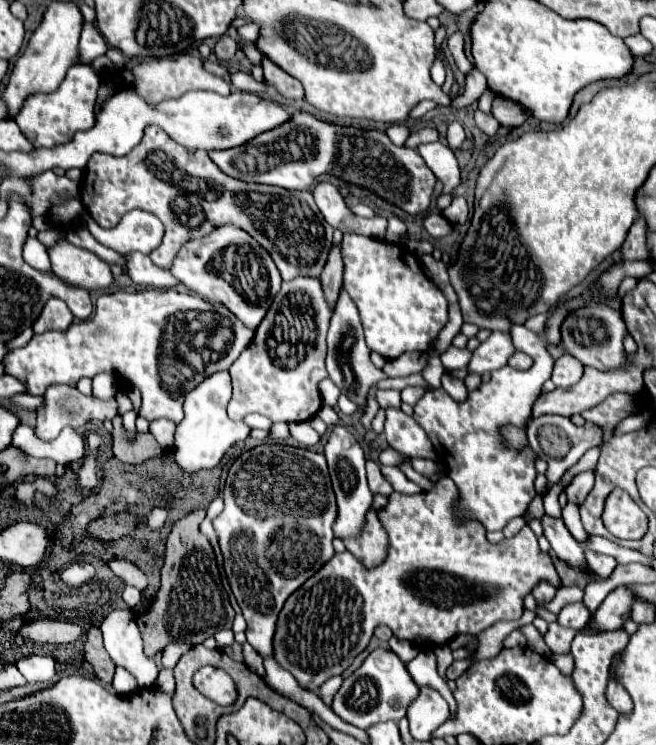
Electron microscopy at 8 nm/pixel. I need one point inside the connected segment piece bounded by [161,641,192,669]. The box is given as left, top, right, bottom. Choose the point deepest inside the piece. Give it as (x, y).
(172, 654)

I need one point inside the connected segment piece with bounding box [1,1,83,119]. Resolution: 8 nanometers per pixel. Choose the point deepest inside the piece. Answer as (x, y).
(52, 49)

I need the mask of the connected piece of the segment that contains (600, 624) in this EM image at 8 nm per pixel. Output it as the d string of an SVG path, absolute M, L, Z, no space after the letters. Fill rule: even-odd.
M625 587L613 589L605 597L605 601L595 609L595 613L591 615L589 625L585 629L595 631L595 633L605 633L609 629L621 629L623 621L629 617L633 599L635 599L633 591L629 591Z

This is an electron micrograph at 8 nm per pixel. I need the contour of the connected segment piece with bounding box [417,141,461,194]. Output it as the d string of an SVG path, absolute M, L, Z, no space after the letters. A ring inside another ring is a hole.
M435 141L435 143L419 145L417 151L425 159L429 169L437 175L437 179L443 183L443 194L451 193L461 183L457 157L447 145Z

